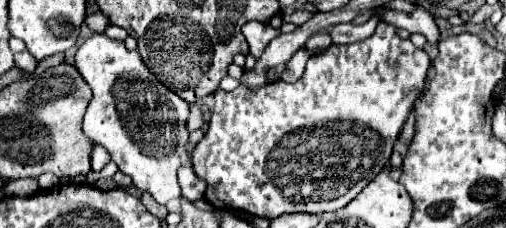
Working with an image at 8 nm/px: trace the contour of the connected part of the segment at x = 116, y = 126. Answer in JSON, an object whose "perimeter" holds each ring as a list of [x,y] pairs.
{"perimeter":[[[94,34],[88,38],[76,52],[76,68],[86,80],[86,84],[92,88],[92,100],[84,114],[84,134],[94,140],[94,144],[104,146],[112,160],[116,162],[118,170],[128,174],[132,178],[132,186],[140,192],[148,192],[154,196],[156,202],[166,204],[170,198],[180,198],[180,186],[176,180],[176,170],[190,160],[186,146],[188,146],[188,130],[186,130],[186,118],[190,112],[190,106],[176,96],[172,90],[168,90],[142,62],[138,52],[128,52],[124,48],[124,42],[110,40],[104,34]]]}

